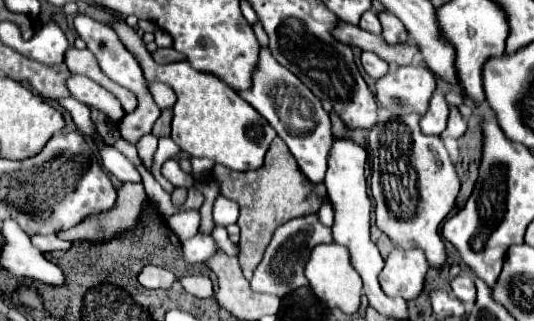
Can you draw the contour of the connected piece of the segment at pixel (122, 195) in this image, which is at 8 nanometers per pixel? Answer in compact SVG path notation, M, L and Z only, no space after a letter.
M142 183L123 184L117 190L117 204L113 210L105 212L105 216L91 216L89 220L83 220L77 224L77 228L59 232L57 236L61 240L77 242L103 242L113 240L121 232L135 230L139 224L140 214L147 202L147 196Z

